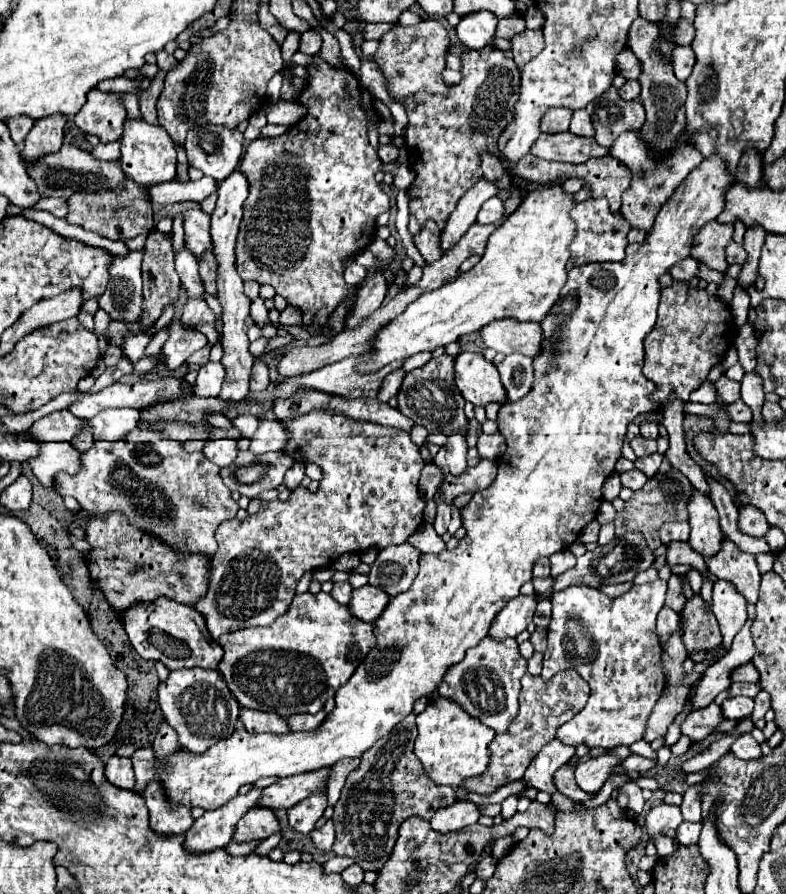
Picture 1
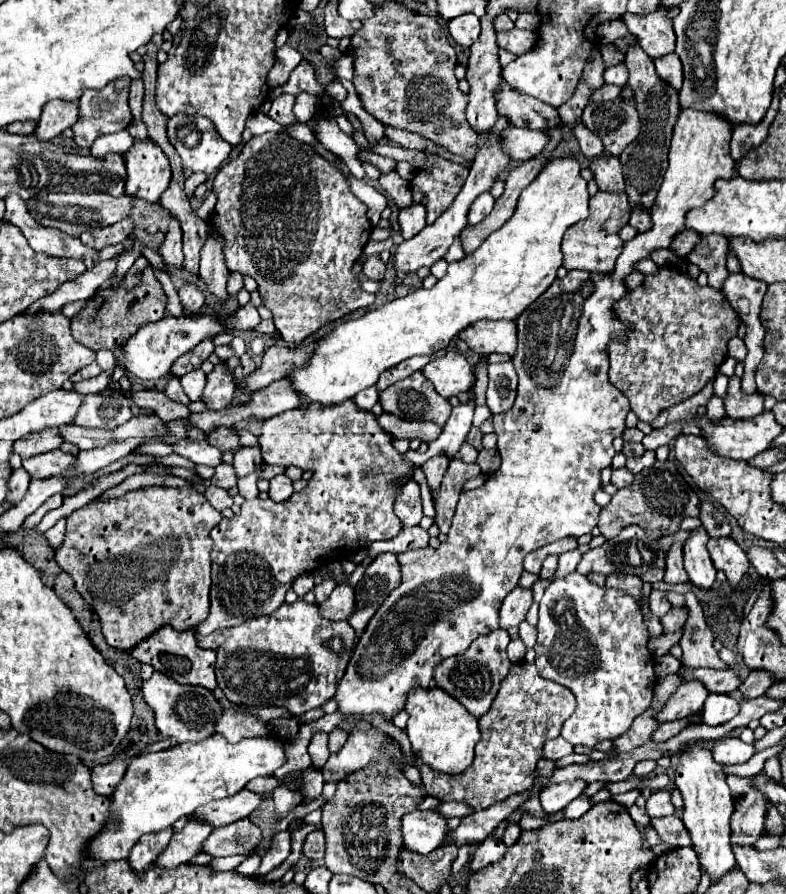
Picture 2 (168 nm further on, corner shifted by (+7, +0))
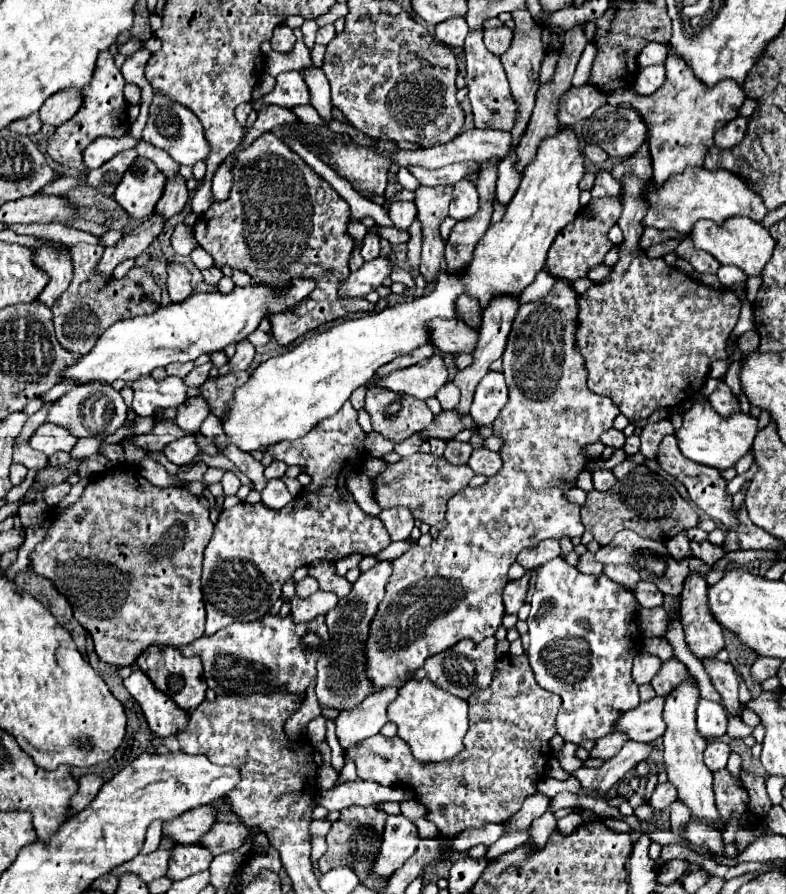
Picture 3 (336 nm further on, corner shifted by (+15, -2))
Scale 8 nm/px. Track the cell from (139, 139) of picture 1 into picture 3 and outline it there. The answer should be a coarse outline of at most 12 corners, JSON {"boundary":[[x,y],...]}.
{"boundary":[[138,158],[116,186],[114,200],[132,216],[154,212],[166,176]]}

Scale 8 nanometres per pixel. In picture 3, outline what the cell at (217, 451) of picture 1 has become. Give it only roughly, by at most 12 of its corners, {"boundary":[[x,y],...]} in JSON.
{"boundary":[[194,436],[174,440],[164,454],[176,466],[188,464],[198,446]]}

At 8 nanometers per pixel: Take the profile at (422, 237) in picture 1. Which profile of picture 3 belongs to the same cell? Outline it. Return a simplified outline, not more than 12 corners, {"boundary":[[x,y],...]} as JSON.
{"boundary":[[396,200],[388,216],[396,228],[408,230],[416,218],[416,204]]}

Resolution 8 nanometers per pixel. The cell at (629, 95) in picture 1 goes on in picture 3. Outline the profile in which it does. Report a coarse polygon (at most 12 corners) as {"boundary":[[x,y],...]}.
{"boundary":[[590,84],[560,96],[562,126],[590,118],[604,104],[604,92]]}

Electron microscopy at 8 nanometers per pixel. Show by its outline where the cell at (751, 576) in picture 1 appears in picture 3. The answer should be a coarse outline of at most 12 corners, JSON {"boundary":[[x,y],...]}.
{"boundary":[[692,542],[694,556],[708,564],[714,564],[724,556],[720,546]]}

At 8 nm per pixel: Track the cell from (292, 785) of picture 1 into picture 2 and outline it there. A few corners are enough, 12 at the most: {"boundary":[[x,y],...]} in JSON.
{"boundary":[[242,788],[194,816],[218,828],[250,816],[262,794]]}

